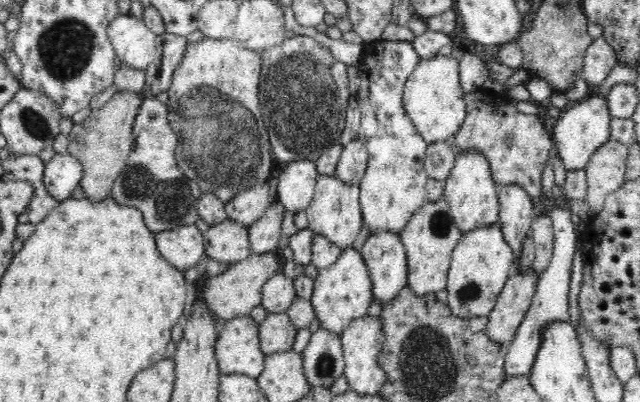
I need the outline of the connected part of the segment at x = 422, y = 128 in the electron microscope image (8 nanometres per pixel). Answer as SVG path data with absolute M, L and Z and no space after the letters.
M435 55L431 59L423 59L405 82L402 100L405 113L417 128L419 135L428 143L446 140L455 135L466 116L465 93L462 91L459 79L459 62L451 55Z

